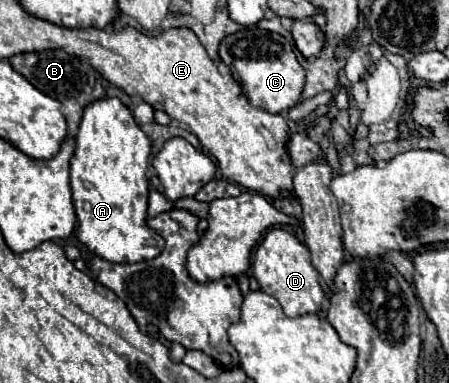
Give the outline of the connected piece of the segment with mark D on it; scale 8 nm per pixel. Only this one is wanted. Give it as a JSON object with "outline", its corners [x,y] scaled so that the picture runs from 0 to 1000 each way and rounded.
{"outline":[[[601,598],[566,661],[561,697],[561,718],[579,739],[579,755],[619,781],[641,828],[704,817],[717,802],[726,765],[713,749],[713,718],[690,687],[686,645],[668,634],[650,608],[633,598]]]}

